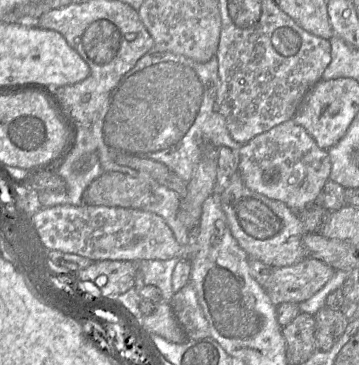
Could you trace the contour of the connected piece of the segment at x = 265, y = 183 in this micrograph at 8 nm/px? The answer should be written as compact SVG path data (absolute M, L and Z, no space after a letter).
M293 119L285 121L258 134L237 151L238 171L244 184L271 199L284 202L294 211L301 210L308 203L315 202L329 179L332 163L328 150L318 146L307 130Z

